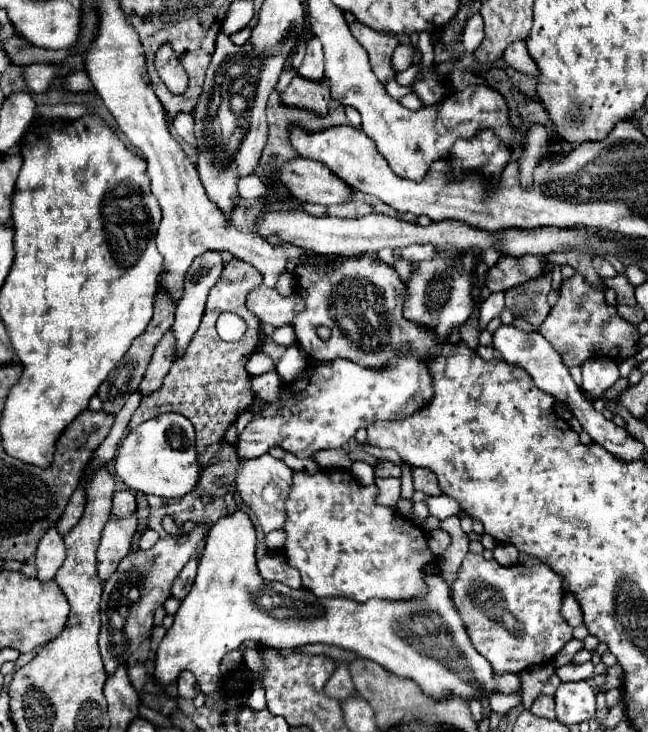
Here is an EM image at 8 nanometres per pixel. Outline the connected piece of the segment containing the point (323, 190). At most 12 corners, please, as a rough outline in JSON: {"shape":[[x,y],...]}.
{"shape":[[295,158],[279,180],[303,202],[351,202],[355,188],[315,160]]}

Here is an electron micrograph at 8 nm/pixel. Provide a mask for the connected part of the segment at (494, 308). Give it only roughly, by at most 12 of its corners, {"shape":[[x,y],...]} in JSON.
{"shape":[[489,294],[481,304],[481,318],[497,318],[503,294]]}

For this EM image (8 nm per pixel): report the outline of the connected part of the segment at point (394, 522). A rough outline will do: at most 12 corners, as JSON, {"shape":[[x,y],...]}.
{"shape":[[345,470],[295,472],[285,556],[355,602],[427,594],[425,532]]}

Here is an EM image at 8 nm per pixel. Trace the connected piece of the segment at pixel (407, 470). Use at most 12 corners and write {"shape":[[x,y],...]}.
{"shape":[[400,466],[401,497],[411,498],[414,493],[412,467]]}

